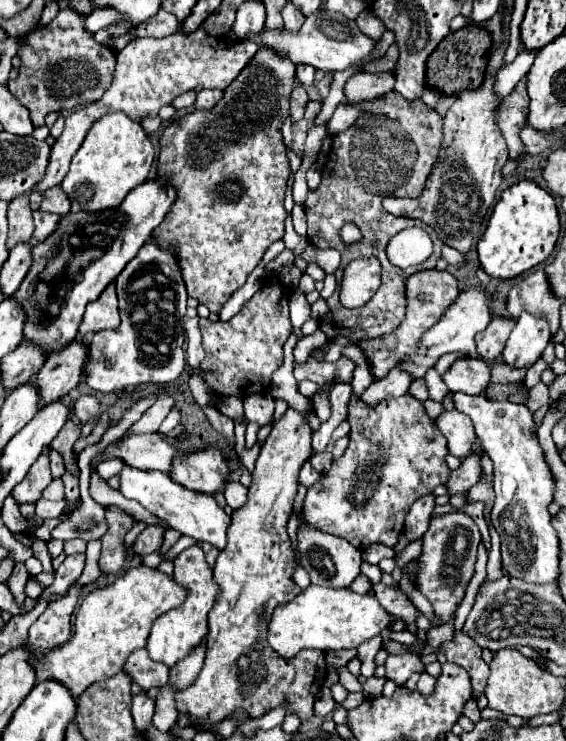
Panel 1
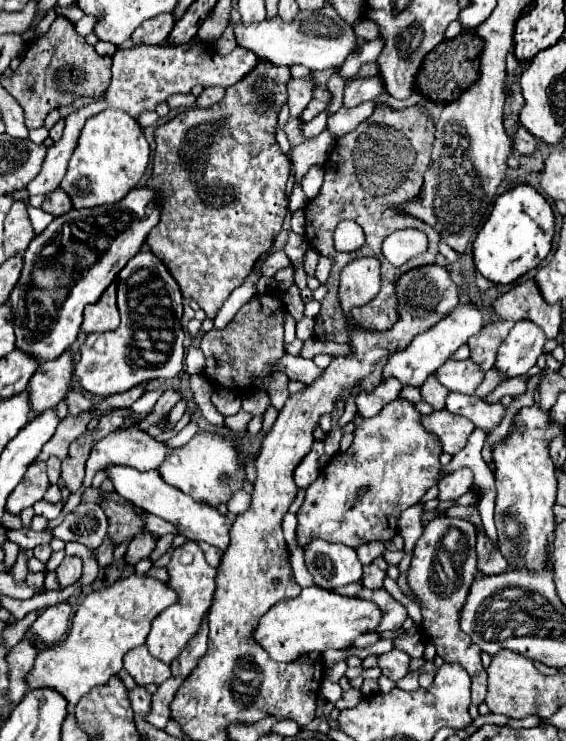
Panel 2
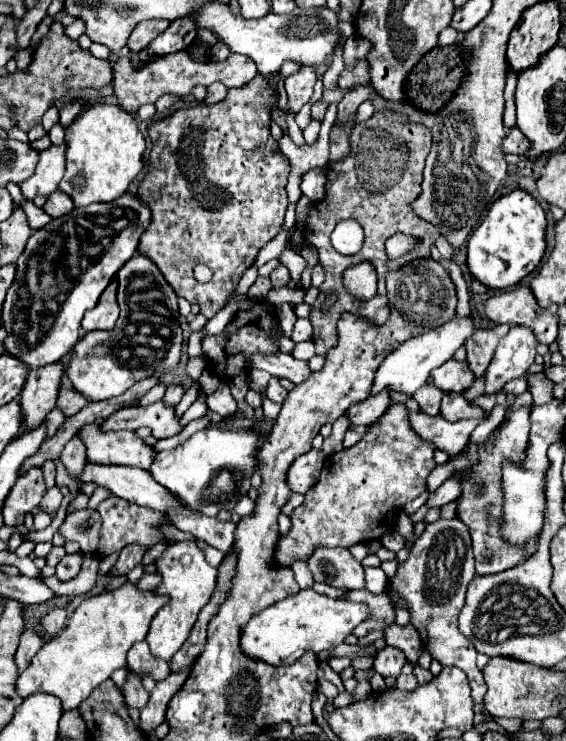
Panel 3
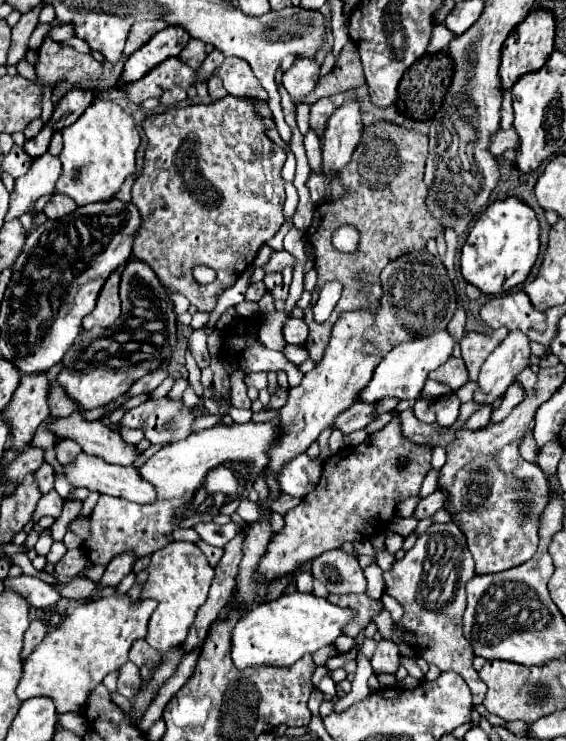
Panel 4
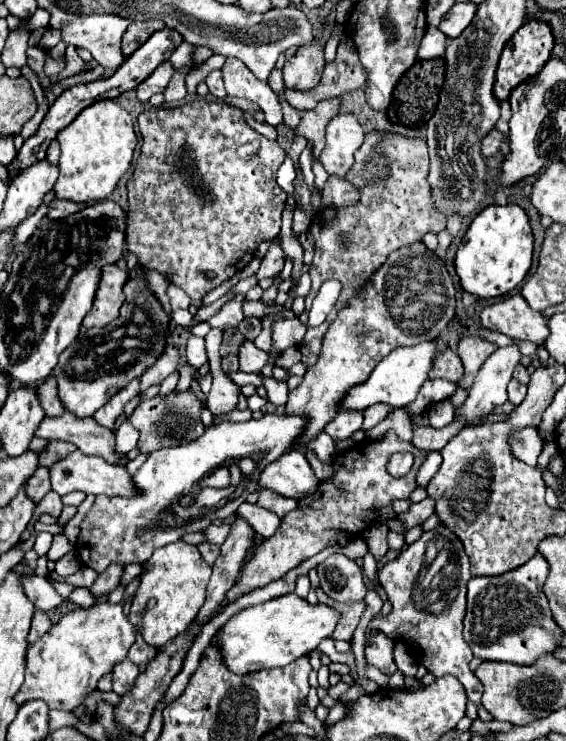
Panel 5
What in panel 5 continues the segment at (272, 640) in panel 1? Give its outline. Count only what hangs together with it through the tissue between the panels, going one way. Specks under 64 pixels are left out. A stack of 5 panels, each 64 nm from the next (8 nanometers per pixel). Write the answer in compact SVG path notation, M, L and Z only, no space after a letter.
M292 592L268 600L264 604L254 604L240 610L224 626L220 626L220 630L210 640L210 644L218 646L224 666L230 672L244 676L248 672L256 672L262 668L286 666L296 658L316 650L324 638L332 636L338 618L340 614L334 608L326 604L312 606Z

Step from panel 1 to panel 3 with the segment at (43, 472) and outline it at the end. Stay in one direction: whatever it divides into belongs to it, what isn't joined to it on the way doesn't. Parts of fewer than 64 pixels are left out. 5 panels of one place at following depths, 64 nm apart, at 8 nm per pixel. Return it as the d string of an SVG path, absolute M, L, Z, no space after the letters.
M30 468L12 488L8 498L4 500L2 516L6 526L20 526L24 524L24 516L32 512L42 496L46 492L44 480L42 480L42 470L40 468Z

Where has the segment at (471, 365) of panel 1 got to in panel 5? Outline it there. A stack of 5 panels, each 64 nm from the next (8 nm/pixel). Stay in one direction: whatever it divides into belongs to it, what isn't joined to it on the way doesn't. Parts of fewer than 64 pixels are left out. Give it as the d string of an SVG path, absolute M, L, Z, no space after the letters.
M446 348L444 352L440 352L440 356L436 356L436 368L432 368L432 372L428 372L428 378L446 378L452 382L458 382L464 374L462 362L458 358L458 354L450 348Z

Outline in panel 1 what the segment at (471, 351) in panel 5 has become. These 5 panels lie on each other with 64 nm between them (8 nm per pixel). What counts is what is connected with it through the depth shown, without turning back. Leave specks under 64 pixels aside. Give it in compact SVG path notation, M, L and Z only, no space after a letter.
M492 318L488 328L476 336L476 348L480 354L480 360L488 366L494 364L494 360L500 356L510 332L514 328L512 318Z

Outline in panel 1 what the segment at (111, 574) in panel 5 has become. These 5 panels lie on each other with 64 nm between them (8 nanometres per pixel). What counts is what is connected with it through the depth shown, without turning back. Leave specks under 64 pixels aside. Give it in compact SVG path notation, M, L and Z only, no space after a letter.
M148 526L140 532L140 536L136 538L132 550L134 554L138 556L146 556L146 554L152 554L156 552L160 546L162 546L162 536L164 536L164 530L158 528L158 526Z

